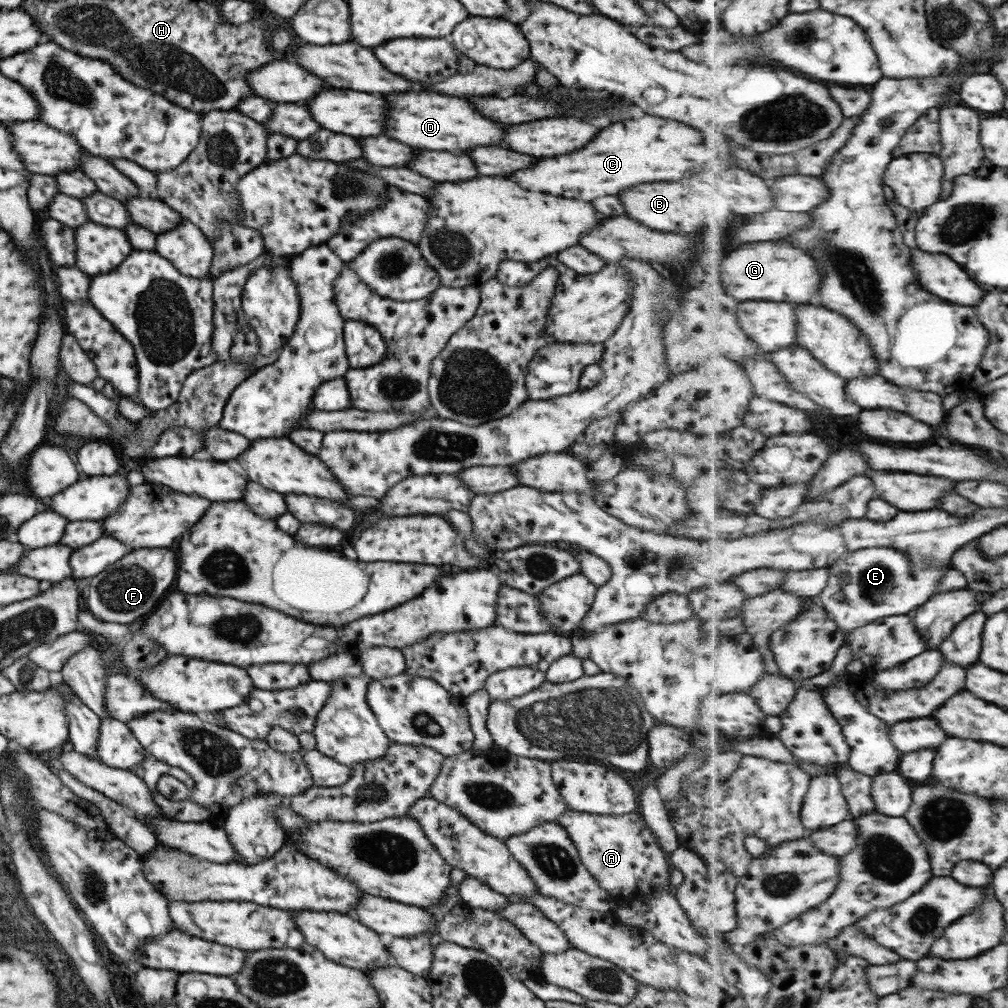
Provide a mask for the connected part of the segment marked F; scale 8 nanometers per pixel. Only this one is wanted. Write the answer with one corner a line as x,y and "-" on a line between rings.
175,548
136,549
91,577
84,596
88,610
104,622
136,625
154,611
174,584
178,572

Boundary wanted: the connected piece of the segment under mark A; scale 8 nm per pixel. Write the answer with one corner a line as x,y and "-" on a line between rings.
567,809
556,822
560,823
568,831
568,836
578,850
582,864
590,871
590,874
594,875
598,885
606,892
612,894
617,900
631,898
635,895
642,897
644,894
649,894
659,887
668,886
671,869
668,854
662,851
657,838
648,828
641,813
636,810
625,815
598,815

